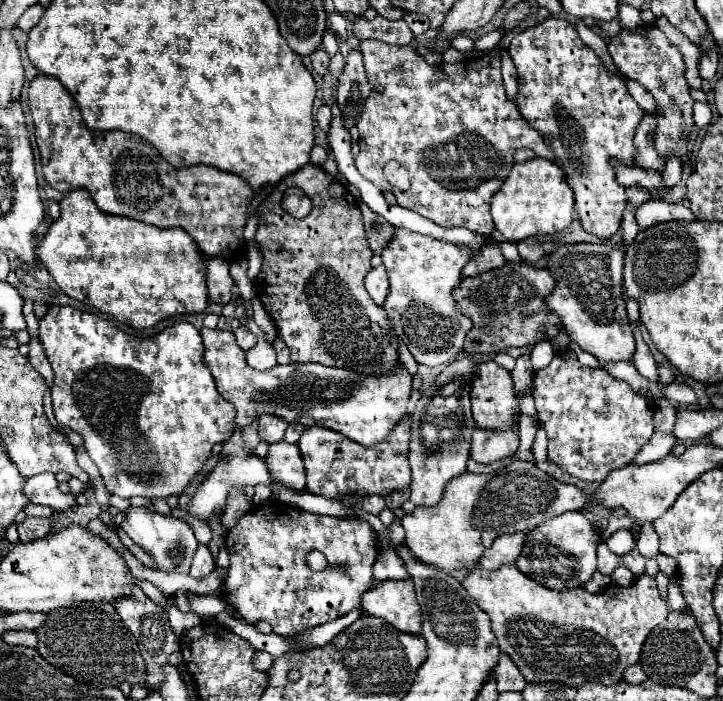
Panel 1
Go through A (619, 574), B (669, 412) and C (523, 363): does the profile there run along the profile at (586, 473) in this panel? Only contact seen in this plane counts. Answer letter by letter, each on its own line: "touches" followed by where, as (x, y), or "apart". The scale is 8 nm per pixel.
A: apart
B: touches (651, 420)
C: touches (533, 382)

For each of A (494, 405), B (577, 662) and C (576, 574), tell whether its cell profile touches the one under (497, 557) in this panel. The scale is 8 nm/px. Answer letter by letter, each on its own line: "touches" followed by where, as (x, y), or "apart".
A: apart
B: touches (494, 569)
C: touches (522, 548)

